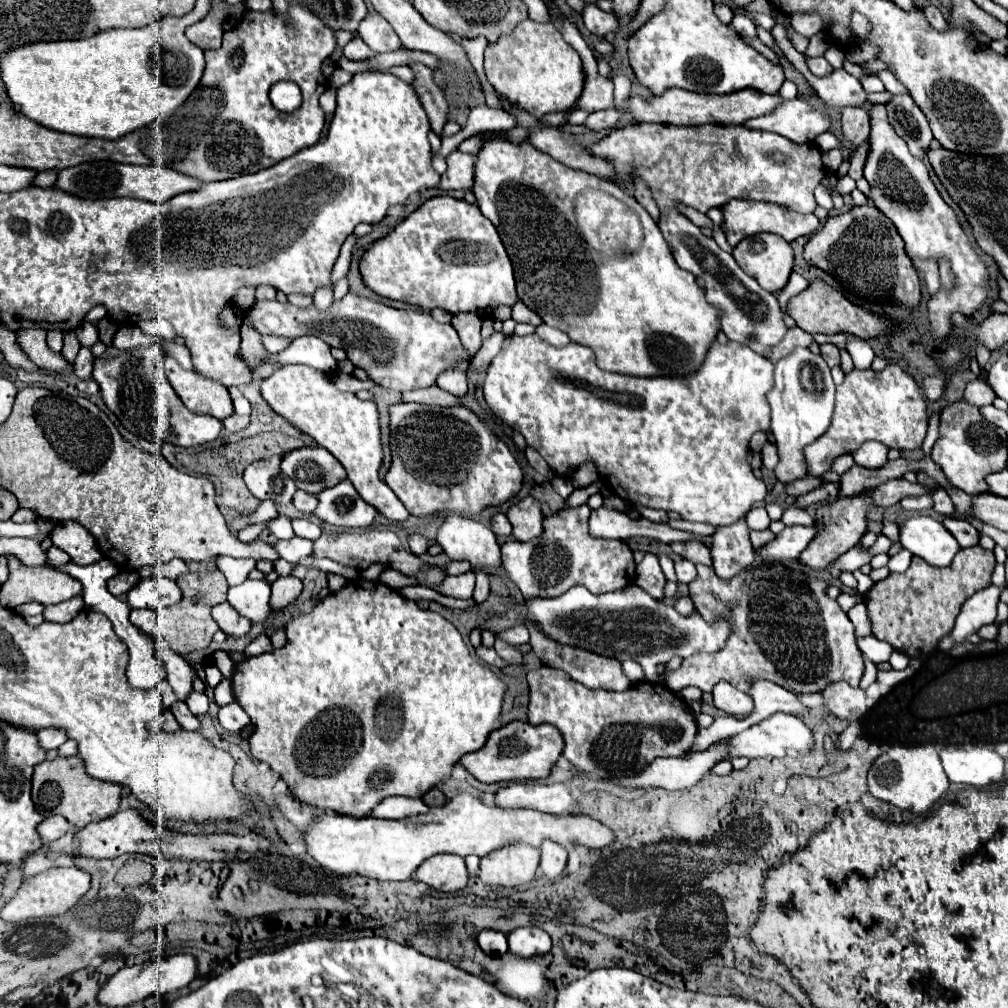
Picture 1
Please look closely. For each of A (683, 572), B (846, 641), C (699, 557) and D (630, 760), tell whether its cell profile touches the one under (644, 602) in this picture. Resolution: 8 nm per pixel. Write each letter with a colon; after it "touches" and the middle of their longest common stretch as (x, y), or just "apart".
A: apart
B: touches (711, 624)
C: apart
D: touches (652, 681)

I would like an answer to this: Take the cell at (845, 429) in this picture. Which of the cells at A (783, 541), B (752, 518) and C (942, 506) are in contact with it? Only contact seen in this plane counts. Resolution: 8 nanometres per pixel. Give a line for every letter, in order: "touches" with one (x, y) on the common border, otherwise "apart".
A: apart
B: apart
C: apart

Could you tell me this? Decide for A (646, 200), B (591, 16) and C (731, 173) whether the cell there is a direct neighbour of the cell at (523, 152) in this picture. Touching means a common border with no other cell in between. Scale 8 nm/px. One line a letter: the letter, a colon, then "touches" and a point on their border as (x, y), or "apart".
A: touches (644, 209)
B: apart
C: touches (623, 189)

